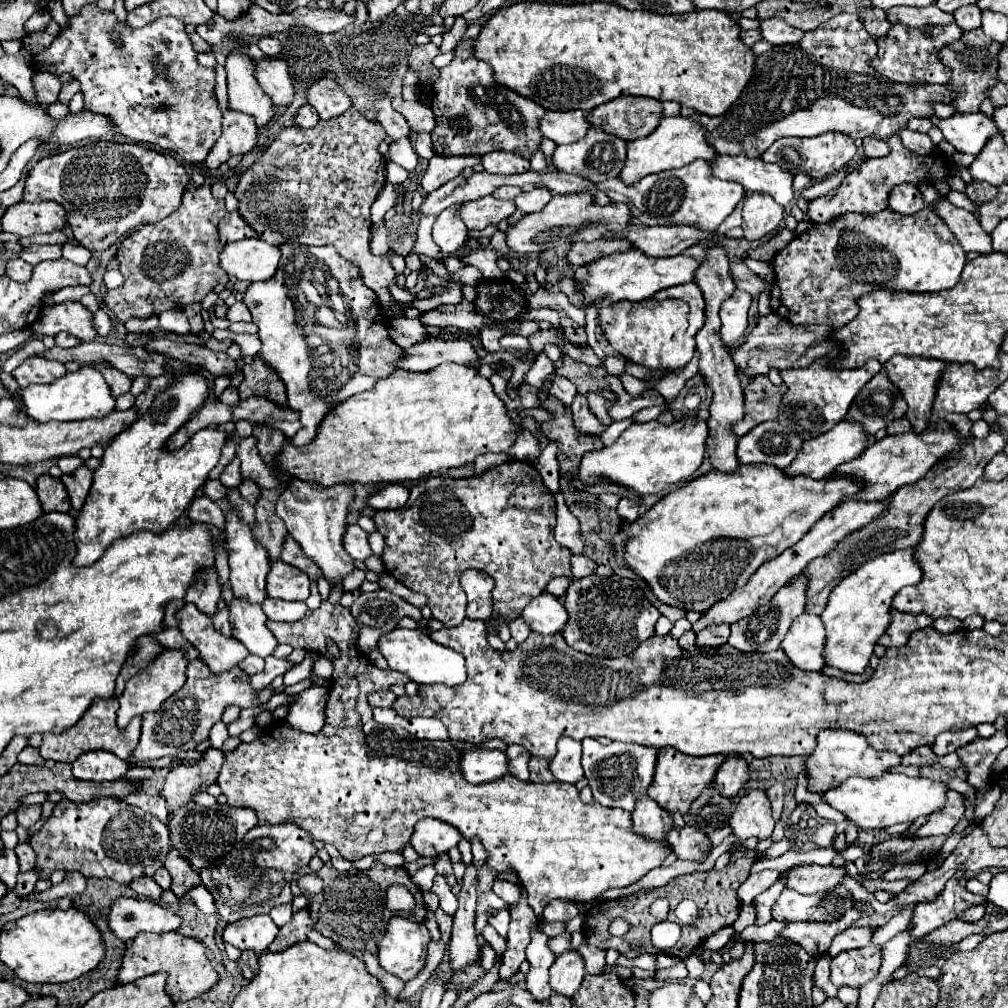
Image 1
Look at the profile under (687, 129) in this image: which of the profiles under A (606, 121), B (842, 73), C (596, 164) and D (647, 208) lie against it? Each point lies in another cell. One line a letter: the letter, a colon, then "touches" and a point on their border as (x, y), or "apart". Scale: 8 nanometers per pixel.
A: touches (646, 134)
B: touches (705, 128)
C: touches (625, 158)
D: touches (661, 171)

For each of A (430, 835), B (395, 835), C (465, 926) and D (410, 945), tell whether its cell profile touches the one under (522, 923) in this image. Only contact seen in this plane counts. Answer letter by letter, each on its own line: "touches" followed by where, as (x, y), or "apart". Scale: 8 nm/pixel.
A: apart
B: touches (531, 906)
C: apart
D: apart

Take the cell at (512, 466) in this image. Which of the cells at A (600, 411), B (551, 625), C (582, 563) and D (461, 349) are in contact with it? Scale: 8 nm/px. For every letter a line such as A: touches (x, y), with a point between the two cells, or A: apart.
A: apart
B: touches (529, 602)
C: touches (570, 566)
D: apart

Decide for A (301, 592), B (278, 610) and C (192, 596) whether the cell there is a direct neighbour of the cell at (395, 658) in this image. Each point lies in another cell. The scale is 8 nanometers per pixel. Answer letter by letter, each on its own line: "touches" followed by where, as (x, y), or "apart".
A: apart
B: apart
C: apart

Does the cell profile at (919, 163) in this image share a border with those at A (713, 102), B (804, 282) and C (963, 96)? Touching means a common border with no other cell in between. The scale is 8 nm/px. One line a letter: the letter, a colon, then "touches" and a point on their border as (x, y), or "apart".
A: apart
B: touches (852, 212)
C: apart

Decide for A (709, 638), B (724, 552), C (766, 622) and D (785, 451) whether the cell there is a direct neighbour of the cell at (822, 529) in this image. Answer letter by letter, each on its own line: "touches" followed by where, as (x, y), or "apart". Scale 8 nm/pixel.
A: touches (714, 625)
B: touches (778, 554)
C: touches (766, 602)
D: apart

